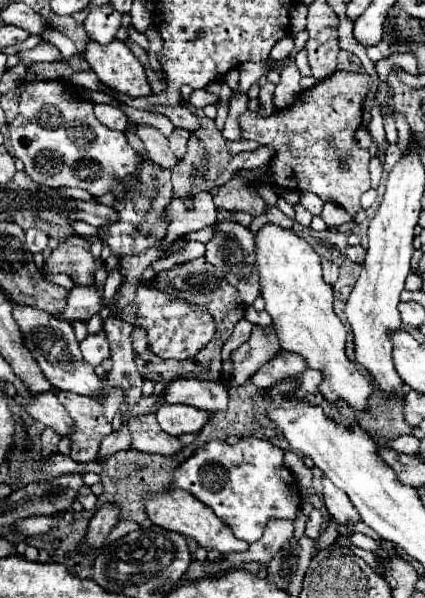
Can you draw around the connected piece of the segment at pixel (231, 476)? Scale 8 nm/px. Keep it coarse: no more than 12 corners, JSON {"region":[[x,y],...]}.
{"region":[[210,440],[172,470],[250,544],[296,518],[284,450]]}

